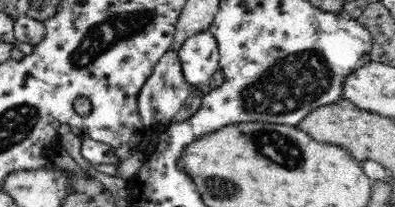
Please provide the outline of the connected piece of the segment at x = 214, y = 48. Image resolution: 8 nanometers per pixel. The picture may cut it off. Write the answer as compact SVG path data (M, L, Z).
M209 30L187 38L178 55L183 75L190 85L200 87L209 83L211 76L219 69L220 54L217 41Z

